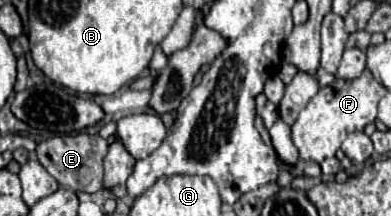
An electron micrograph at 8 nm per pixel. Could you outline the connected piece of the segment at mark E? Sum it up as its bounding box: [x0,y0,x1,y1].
[35,133,109,193]

